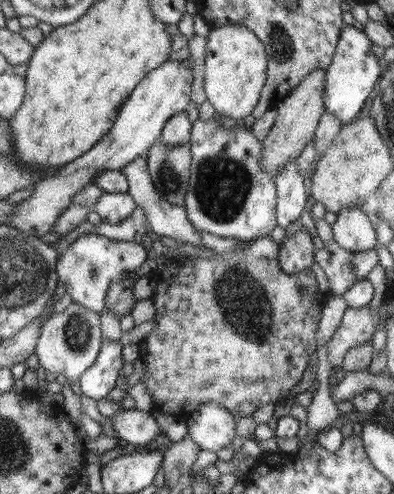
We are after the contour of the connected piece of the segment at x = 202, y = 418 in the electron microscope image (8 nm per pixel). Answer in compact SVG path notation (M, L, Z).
M202 404L185 420L188 436L202 451L218 452L236 437L235 418L218 404Z

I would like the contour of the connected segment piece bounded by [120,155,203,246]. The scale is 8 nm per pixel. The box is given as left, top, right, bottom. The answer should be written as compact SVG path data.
M146 155L135 158L132 162L123 166L120 171L128 179L128 194L134 199L135 205L141 206L141 209L144 211L149 230L153 230L154 233L161 237L168 236L174 238L180 242L180 244L181 242L186 242L186 244L192 244L192 246L203 245L197 233L197 228L190 222L185 209L181 206L166 202L166 200L160 198L160 194L154 190L155 186L148 172Z

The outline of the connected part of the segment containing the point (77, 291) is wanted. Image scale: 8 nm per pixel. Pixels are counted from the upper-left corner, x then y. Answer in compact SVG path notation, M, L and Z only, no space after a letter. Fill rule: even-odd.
M89 227L81 230L77 239L57 260L57 277L64 283L66 292L74 303L101 314L105 310L105 298L112 281L130 276L148 259L142 242L109 239L96 234Z

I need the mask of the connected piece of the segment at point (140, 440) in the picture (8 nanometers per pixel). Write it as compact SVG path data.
M120 410L112 415L110 424L119 439L124 439L128 444L142 450L149 442L156 439L161 430L151 413L140 410Z

